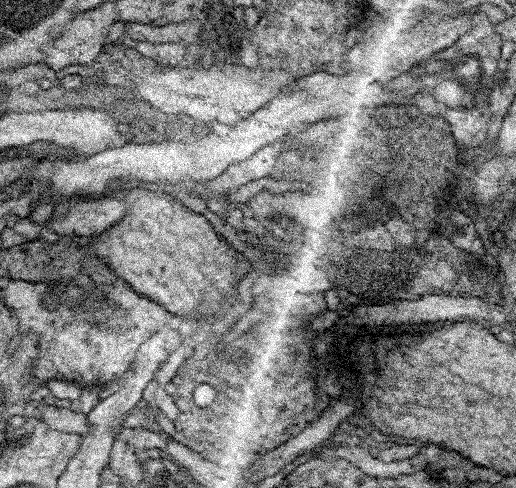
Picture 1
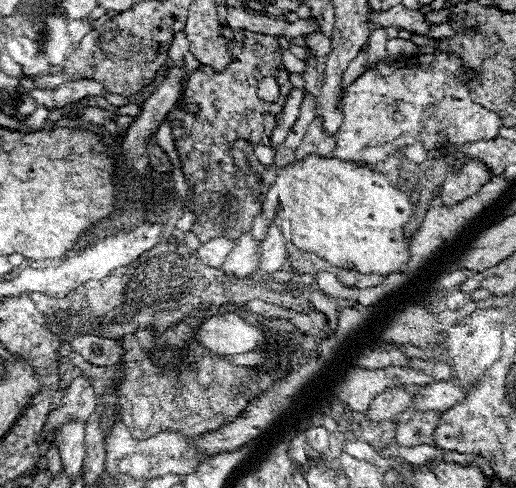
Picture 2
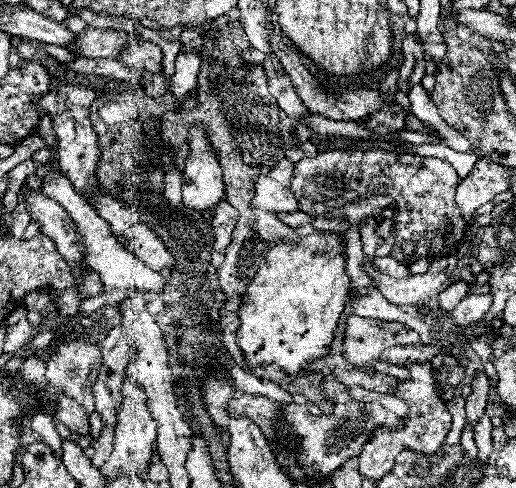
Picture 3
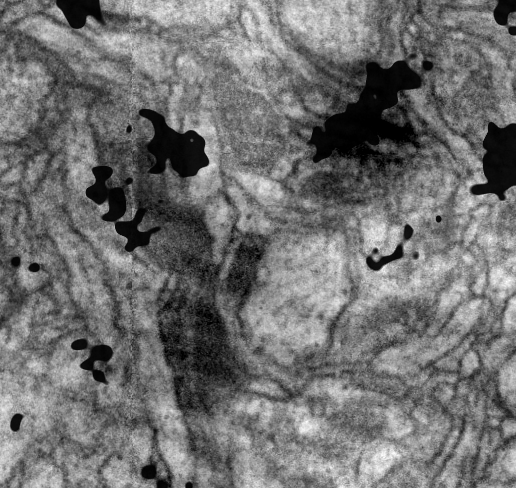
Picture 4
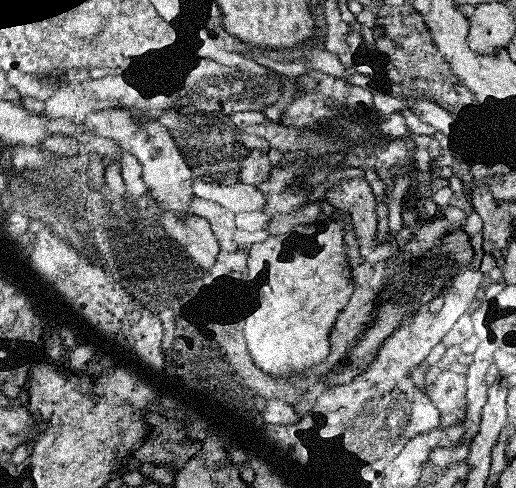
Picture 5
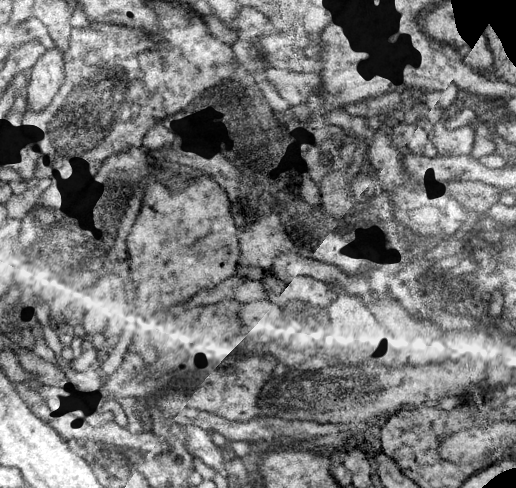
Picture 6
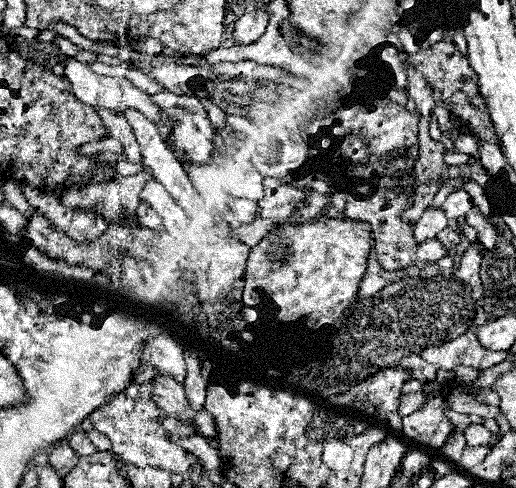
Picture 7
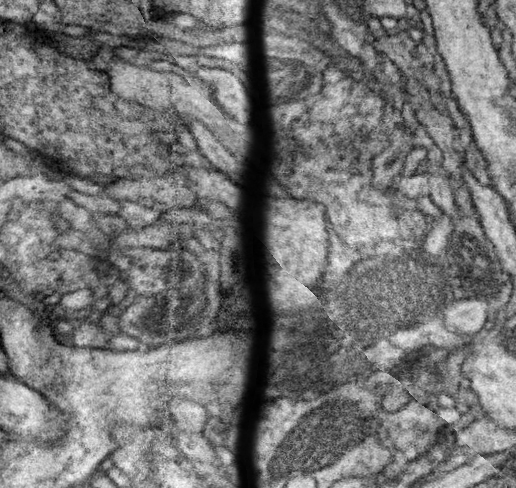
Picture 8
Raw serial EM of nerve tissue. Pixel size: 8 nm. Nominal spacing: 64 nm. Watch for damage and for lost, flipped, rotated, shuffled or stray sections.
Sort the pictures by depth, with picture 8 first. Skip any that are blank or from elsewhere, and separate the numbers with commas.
8, 7, 6, 5, 4, 3, 2, 1

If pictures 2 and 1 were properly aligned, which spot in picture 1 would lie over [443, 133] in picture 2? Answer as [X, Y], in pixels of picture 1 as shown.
[55, 299]

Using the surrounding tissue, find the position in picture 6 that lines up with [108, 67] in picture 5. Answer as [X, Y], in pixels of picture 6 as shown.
[442, 407]

